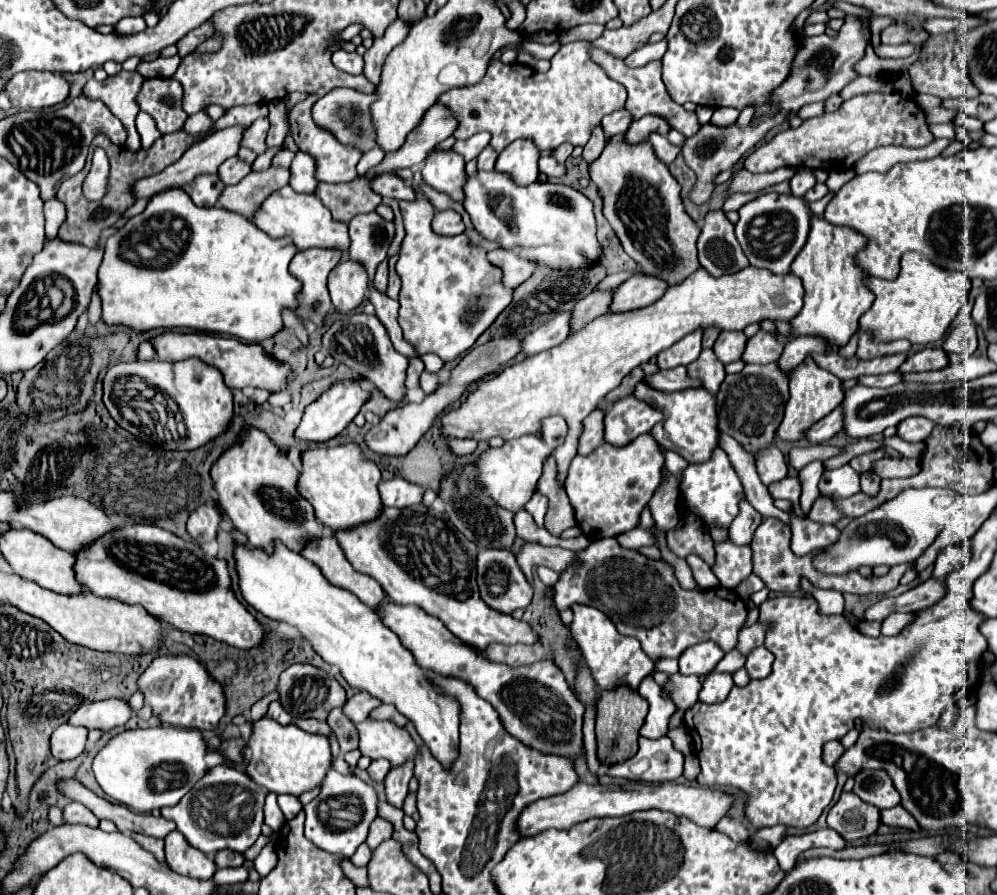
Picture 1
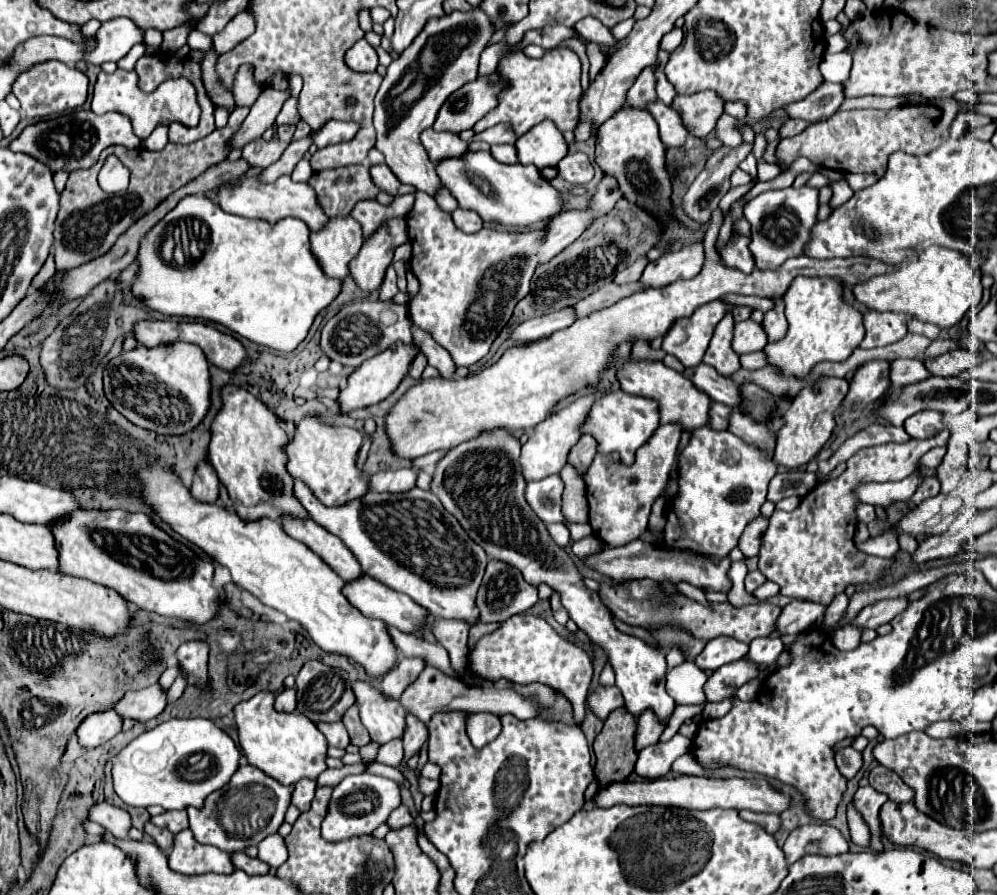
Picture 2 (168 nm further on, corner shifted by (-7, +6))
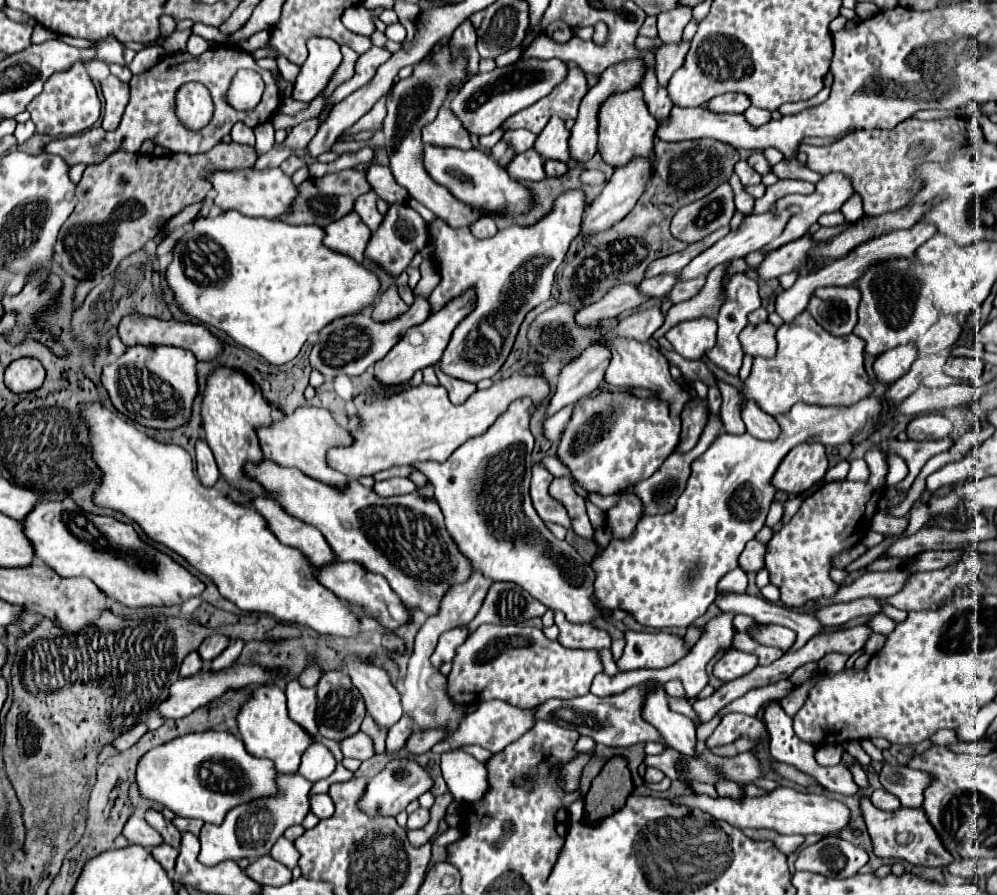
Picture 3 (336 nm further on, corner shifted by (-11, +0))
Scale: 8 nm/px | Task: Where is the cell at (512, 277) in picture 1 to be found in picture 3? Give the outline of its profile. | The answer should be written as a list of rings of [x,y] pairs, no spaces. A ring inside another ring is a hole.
[[[633,158],[629,164],[615,168],[613,176],[609,178],[609,182],[601,190],[601,194],[587,206],[587,210],[583,214],[579,236],[587,238],[591,234],[599,234],[603,230],[609,230],[609,226],[613,226],[613,222],[623,220],[633,210],[637,198],[643,194],[649,178],[651,178],[651,160],[647,160],[647,158]]]

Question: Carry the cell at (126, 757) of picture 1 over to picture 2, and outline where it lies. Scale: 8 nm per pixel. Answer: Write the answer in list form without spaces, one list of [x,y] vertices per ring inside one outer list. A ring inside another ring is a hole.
[[[175,718],[175,720],[167,720],[163,724],[159,724],[157,728],[137,736],[131,744],[127,744],[113,760],[113,782],[115,782],[115,792],[117,796],[129,804],[129,806],[153,806],[159,804],[165,810],[187,810],[189,806],[193,808],[203,808],[205,798],[227,786],[231,776],[237,772],[239,768],[239,760],[241,760],[241,750],[237,748],[237,744],[231,740],[231,736],[227,732],[223,732],[221,728],[217,728],[211,720],[205,718]]]

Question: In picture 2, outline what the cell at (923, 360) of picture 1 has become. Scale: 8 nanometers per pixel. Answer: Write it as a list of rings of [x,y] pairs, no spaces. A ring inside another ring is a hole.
[[[957,348],[953,352],[947,352],[935,360],[927,360],[927,370],[933,376],[959,376],[965,370],[971,370],[977,362],[977,356],[973,352],[969,352],[967,348]]]

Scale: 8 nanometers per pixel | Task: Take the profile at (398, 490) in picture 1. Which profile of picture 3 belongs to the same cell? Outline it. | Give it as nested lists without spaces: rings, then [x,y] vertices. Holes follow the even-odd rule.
[[[391,478],[385,482],[375,482],[373,490],[379,496],[399,496],[399,494],[411,494],[417,490],[417,486],[409,478]]]

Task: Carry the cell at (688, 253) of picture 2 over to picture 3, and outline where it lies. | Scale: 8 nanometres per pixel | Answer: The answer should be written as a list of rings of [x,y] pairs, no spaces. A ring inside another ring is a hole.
[[[771,212],[761,214],[761,216],[747,216],[735,232],[729,232],[725,238],[715,242],[711,248],[707,248],[701,254],[697,254],[681,272],[677,272],[677,278],[679,280],[691,280],[691,278],[697,278],[697,276],[707,276],[717,264],[723,264],[723,262],[733,260],[733,258],[743,258],[745,254],[759,250],[761,246],[769,244],[771,240],[775,240],[781,234],[781,230],[787,224],[789,216],[791,216],[791,212],[783,212],[781,216],[773,216]]]

